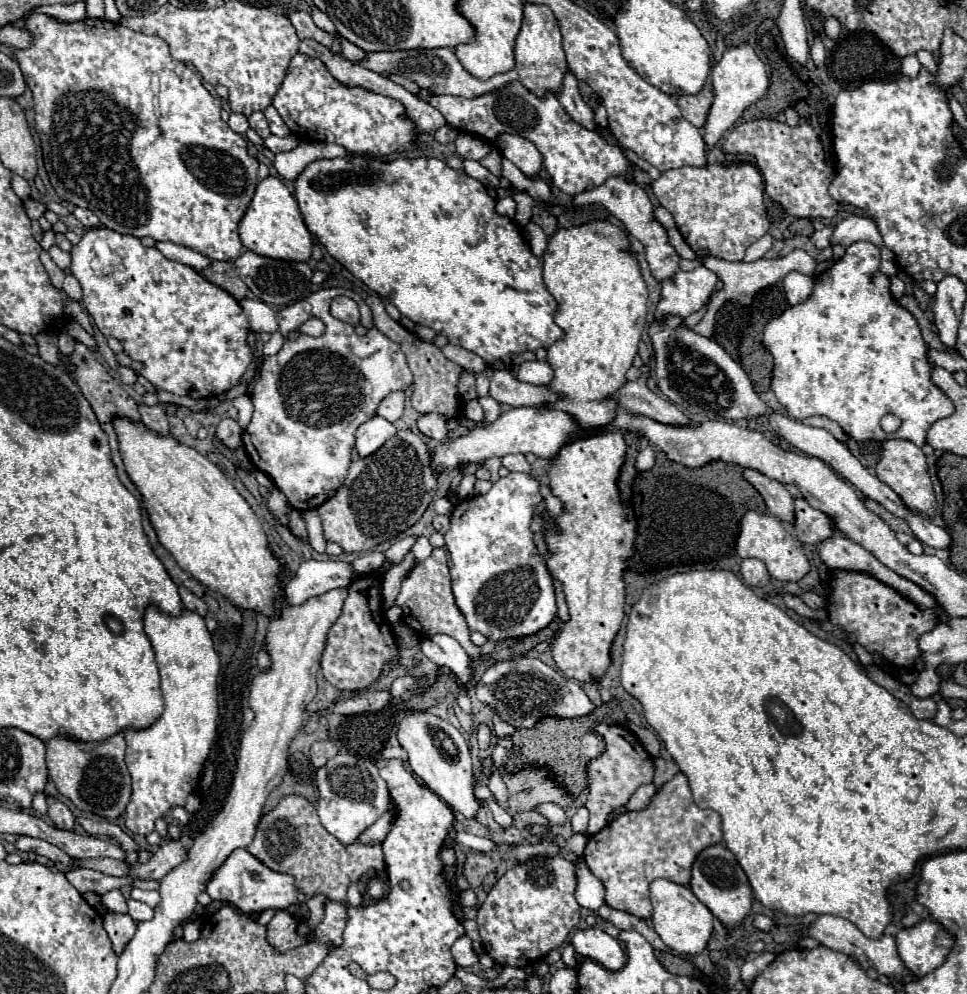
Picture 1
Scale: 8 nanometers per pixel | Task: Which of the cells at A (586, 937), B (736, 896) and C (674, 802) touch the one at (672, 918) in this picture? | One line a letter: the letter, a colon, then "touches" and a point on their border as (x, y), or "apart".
A: apart
B: touches (701, 901)
C: touches (656, 879)

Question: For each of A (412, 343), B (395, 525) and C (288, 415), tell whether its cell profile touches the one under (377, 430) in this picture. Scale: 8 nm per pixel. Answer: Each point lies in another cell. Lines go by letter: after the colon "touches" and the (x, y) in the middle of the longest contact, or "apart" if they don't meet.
A: apart
B: touches (382, 445)
C: touches (358, 427)

